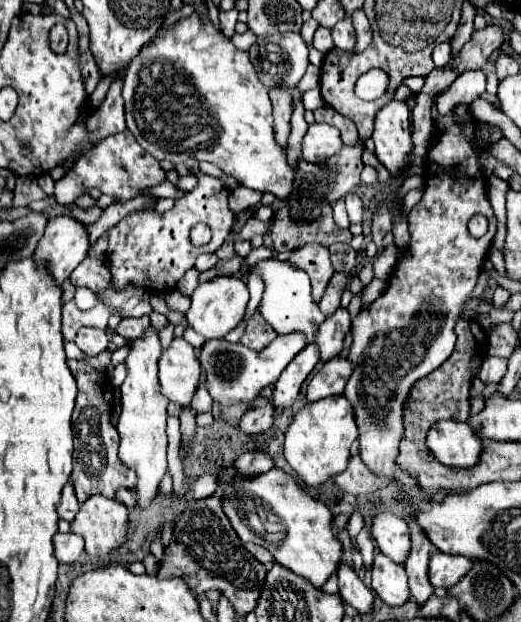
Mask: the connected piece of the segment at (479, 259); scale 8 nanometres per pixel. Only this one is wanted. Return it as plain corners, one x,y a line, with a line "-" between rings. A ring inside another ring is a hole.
448,113
446,117
438,117
440,133
436,135
434,145
430,147
428,155
428,173
426,173
426,189
422,201
410,211
408,227
410,227
410,247
406,255
398,261
394,275
388,281
388,289
374,301
370,309
362,309
358,317
352,319
352,349
348,359
354,363
354,373
346,385
346,399
352,403
358,423
358,441
360,441
360,457
368,465
368,469
382,477
396,481
396,457
398,457
398,443
402,441
402,407
406,395
418,379
440,367
452,353
456,343
454,325
458,323
458,315
462,307
468,303
468,297
478,281
480,267
488,255
490,243
496,235
496,217
490,207
486,195
486,183
480,171
480,155
482,149
476,147
472,133
474,121
464,127
464,131
454,123
454,115
-
474,215
484,215
488,219
488,231
484,237
474,239
468,233
468,221

